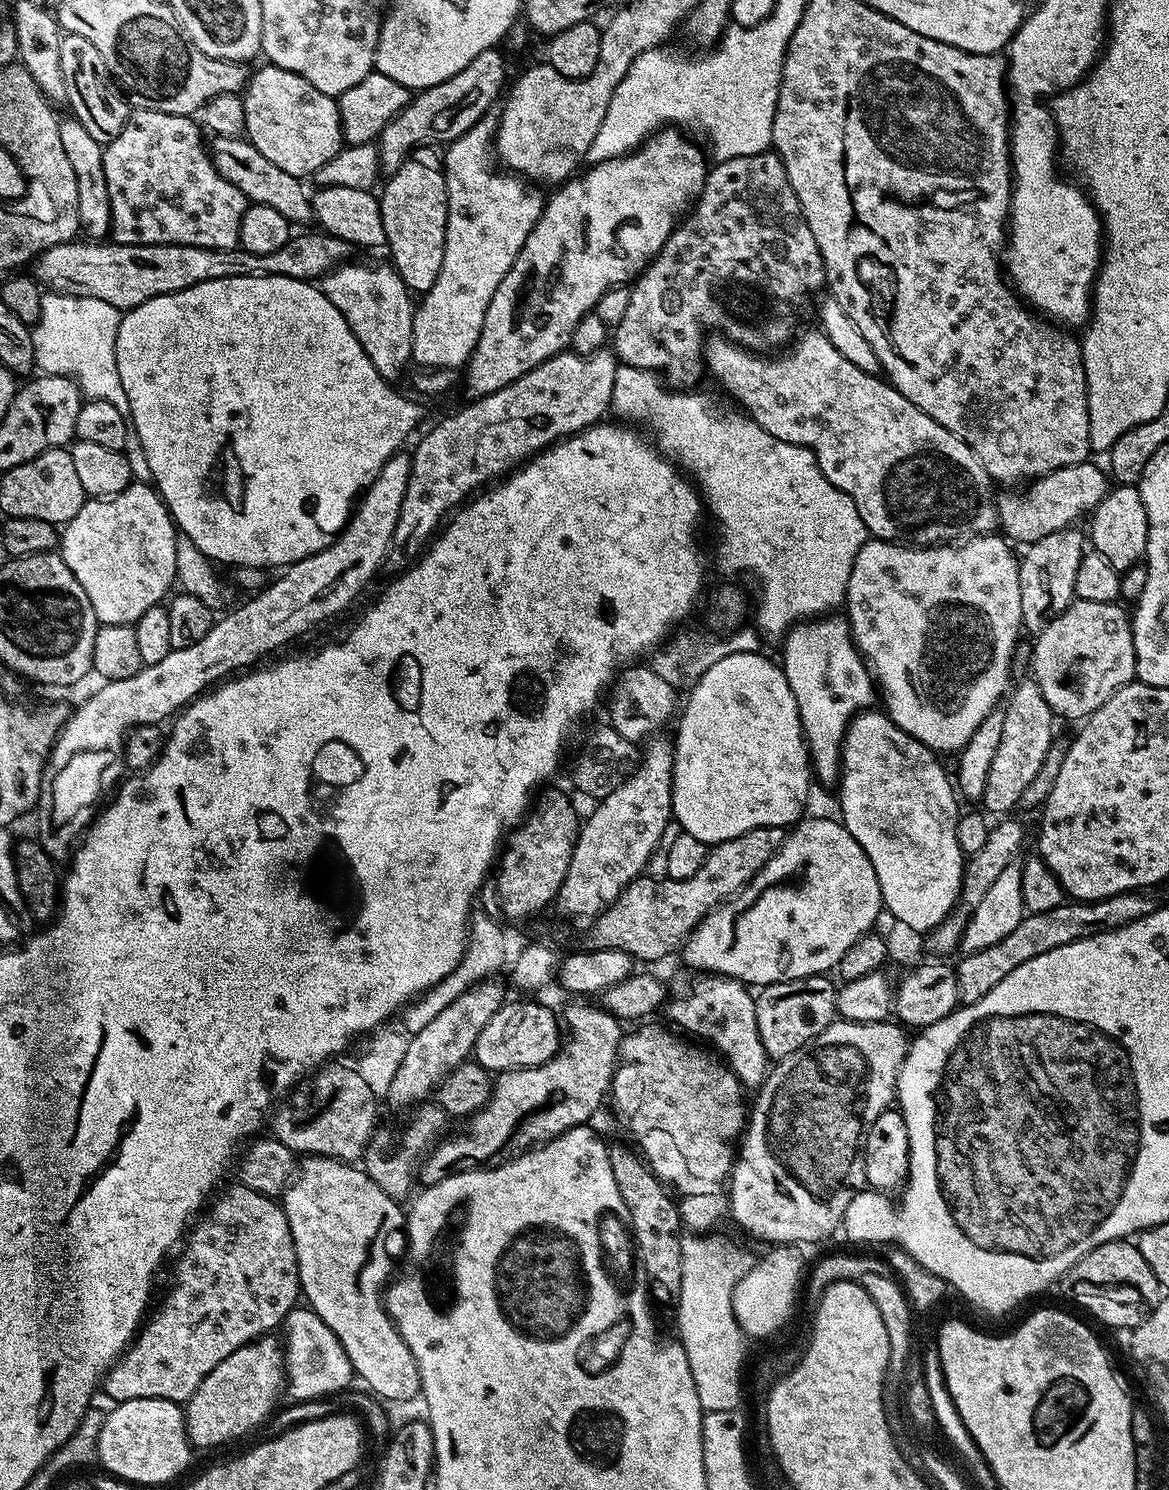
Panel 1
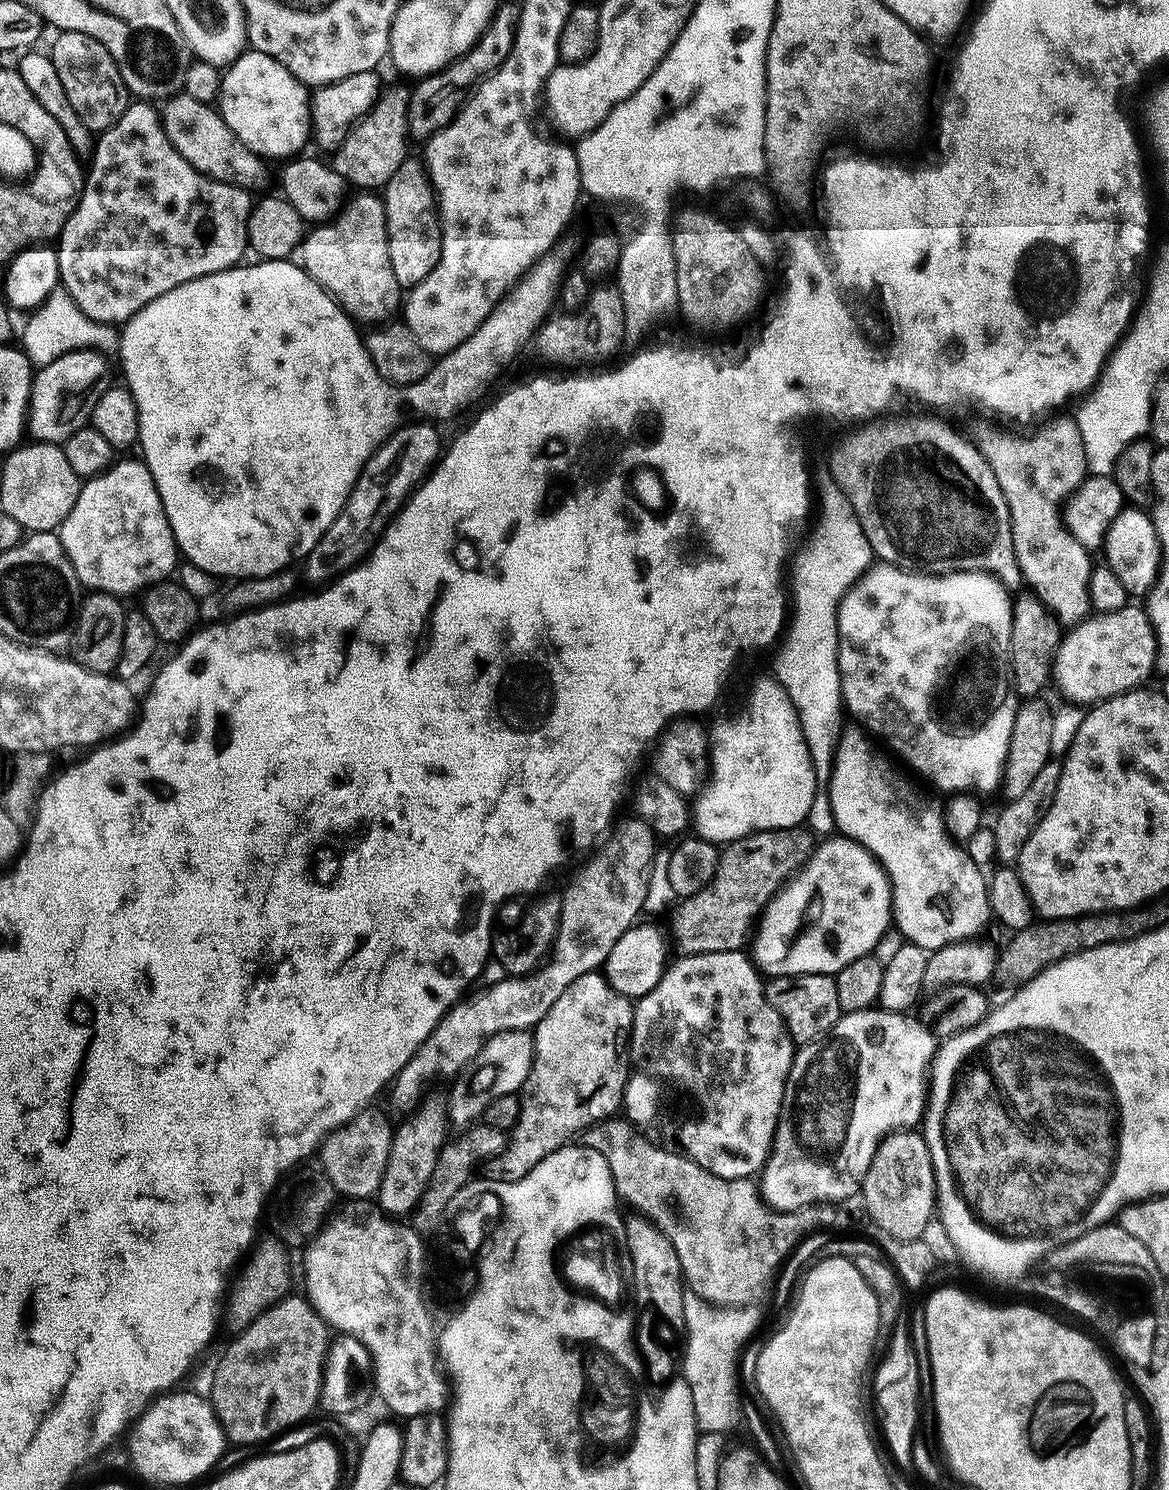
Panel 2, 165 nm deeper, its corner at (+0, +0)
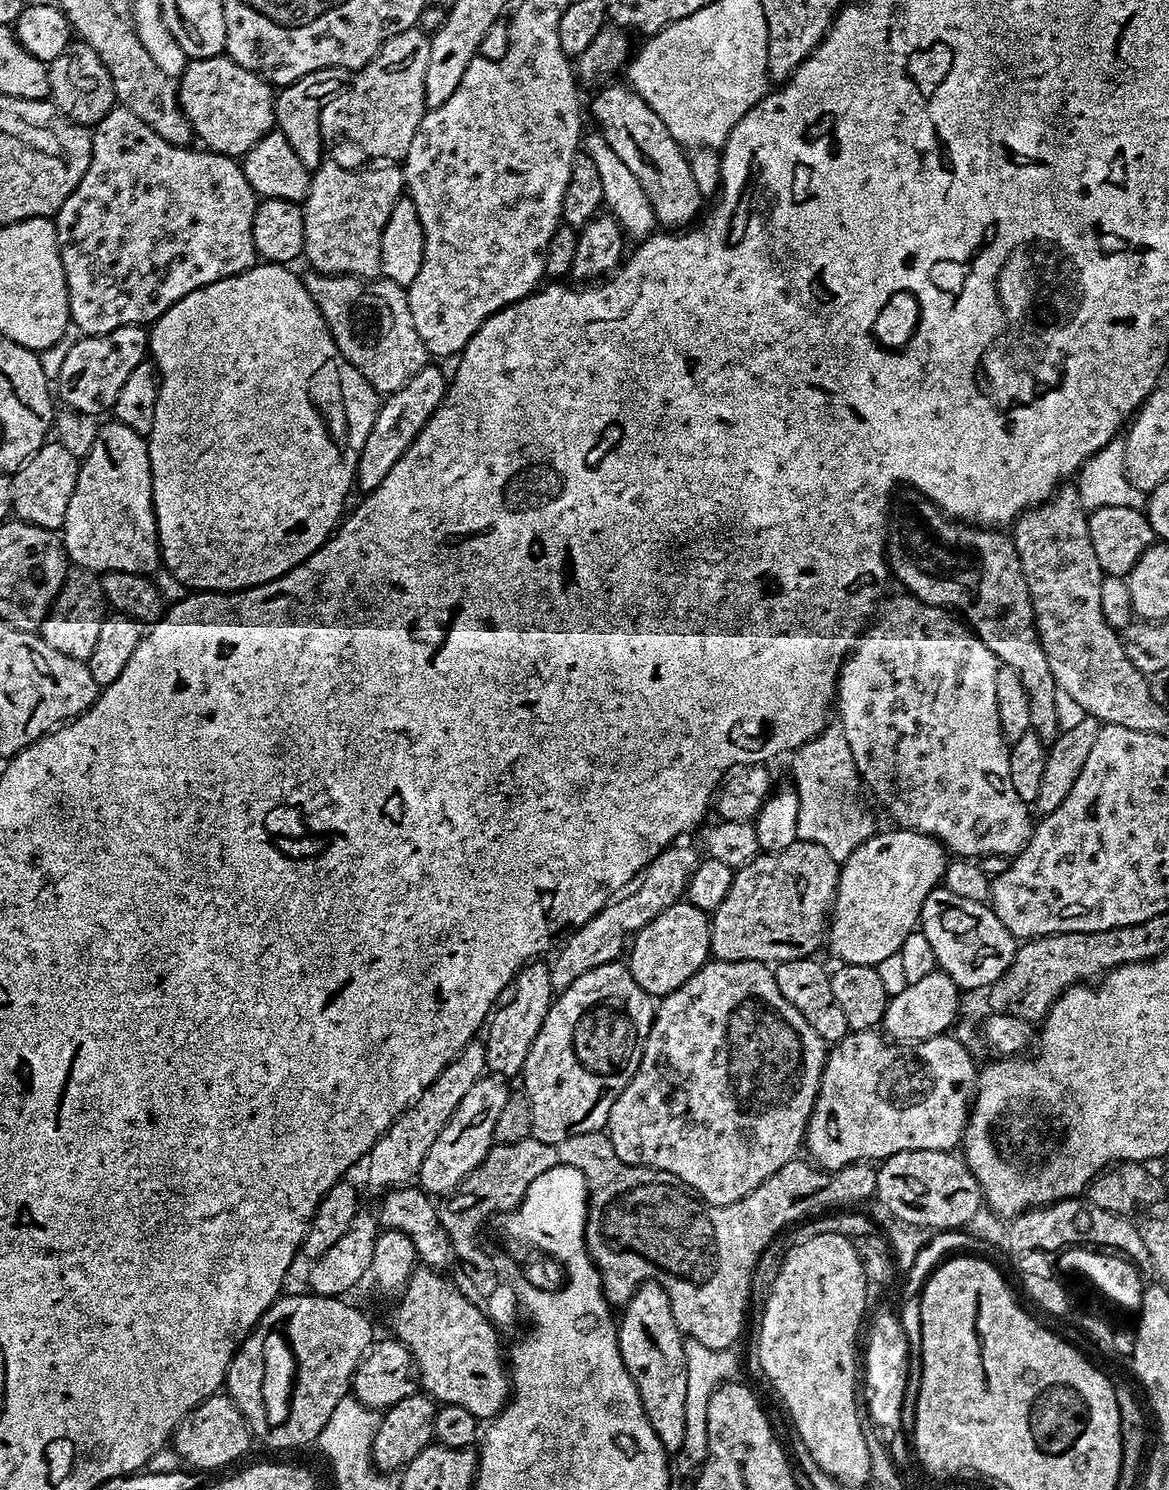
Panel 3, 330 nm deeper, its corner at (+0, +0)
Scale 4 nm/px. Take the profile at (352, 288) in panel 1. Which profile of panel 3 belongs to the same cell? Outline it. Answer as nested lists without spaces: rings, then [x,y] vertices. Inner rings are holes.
[[[321,163],[311,173],[308,195],[302,201],[304,210],[304,250],[303,259],[312,263],[315,271],[326,276],[359,276],[365,280],[375,280],[380,276],[380,251],[382,250],[382,230],[386,218],[396,201],[405,191],[404,173],[396,166],[372,166],[365,172],[355,172],[340,164]]]

